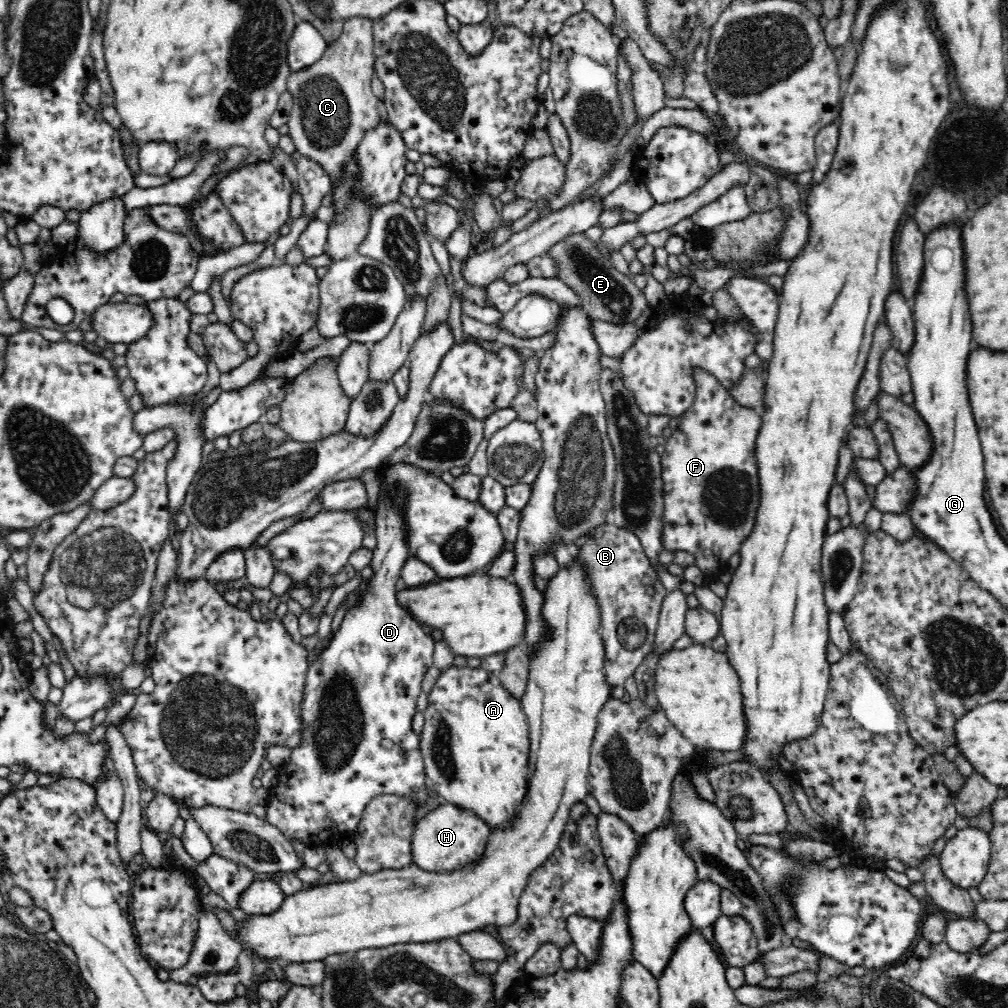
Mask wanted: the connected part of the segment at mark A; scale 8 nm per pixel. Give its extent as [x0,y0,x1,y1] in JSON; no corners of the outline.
[420,665,530,831]

